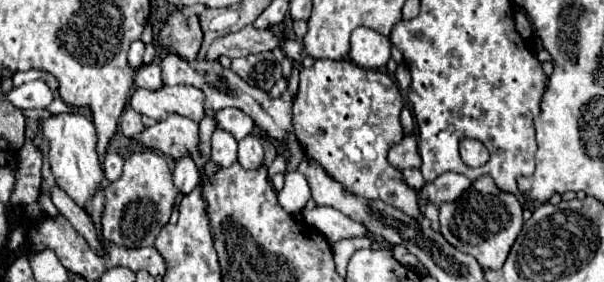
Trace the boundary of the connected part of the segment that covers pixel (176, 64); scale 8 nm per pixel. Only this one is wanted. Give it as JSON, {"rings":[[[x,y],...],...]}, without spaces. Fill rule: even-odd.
{"rings":[[[167,51],[165,57],[161,59],[161,79],[165,85],[199,87],[205,95],[205,109],[209,109],[209,111],[219,111],[225,107],[237,107],[237,109],[245,111],[247,115],[251,115],[251,119],[255,121],[255,125],[261,129],[261,133],[265,137],[269,137],[271,141],[277,141],[283,147],[287,147],[287,139],[295,135],[291,111],[293,111],[293,103],[298,94],[299,70],[296,68],[292,70],[287,91],[279,97],[271,97],[267,91],[259,91],[259,87],[251,87],[249,83],[243,83],[243,79],[239,79],[239,75],[235,75],[231,69],[221,67],[217,61],[211,61],[211,59],[187,61],[173,51]]]}

